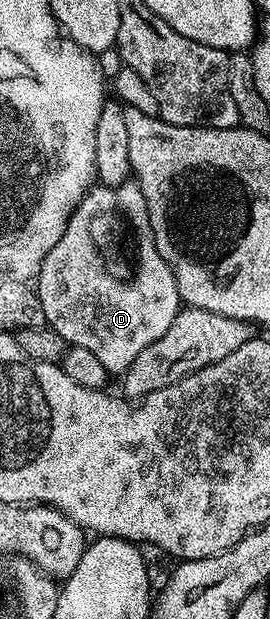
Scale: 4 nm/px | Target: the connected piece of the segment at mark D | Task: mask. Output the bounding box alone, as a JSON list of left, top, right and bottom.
[34,180,182,376]

